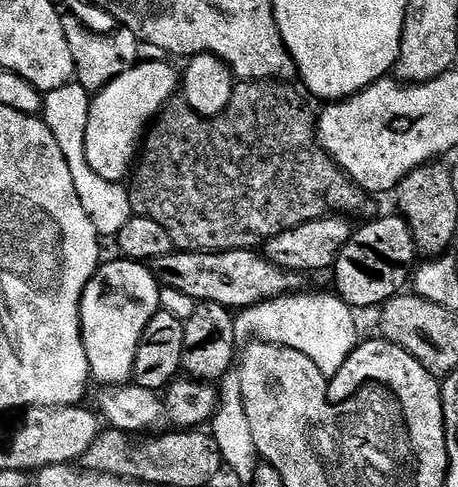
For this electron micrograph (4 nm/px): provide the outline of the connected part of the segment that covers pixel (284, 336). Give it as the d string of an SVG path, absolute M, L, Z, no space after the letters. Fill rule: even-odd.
M331 292L307 293L279 297L273 301L263 301L262 304L249 309L239 310L234 317L236 340L248 343L259 338L267 341L269 345L285 345L296 349L306 355L306 359L310 359L314 367L318 367L318 371L322 371L325 377L331 379L357 352L357 314L352 306Z

